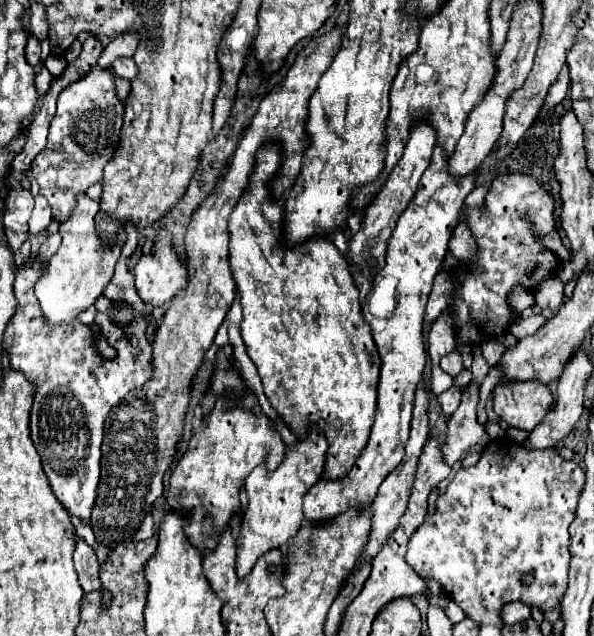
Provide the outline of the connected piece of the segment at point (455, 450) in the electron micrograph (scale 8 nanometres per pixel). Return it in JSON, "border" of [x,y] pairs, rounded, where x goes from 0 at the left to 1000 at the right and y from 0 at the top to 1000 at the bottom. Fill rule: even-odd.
{"border":[[[791,602],[788,615],[778,621],[774,640],[754,662],[751,697],[741,706],[751,731],[764,731],[791,703],[798,700],[818,703],[828,693],[815,678],[815,671],[801,662],[801,637],[805,637],[805,605]]]}

